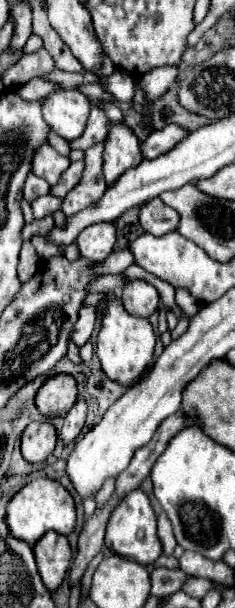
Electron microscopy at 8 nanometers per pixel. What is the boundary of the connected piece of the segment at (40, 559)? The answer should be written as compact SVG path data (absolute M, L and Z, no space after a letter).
M46 533L34 545L34 553L44 585L50 591L56 591L66 579L68 569L72 565L72 547L68 539L60 533Z

